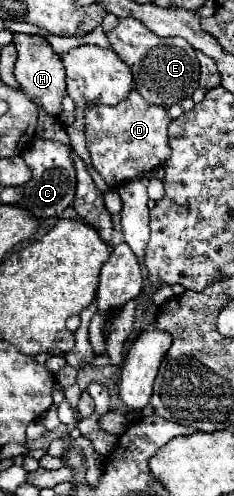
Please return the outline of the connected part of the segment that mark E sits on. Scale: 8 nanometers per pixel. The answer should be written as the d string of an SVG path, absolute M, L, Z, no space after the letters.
M118 18L116 26L110 32L106 32L106 38L112 50L120 56L120 60L124 60L124 64L130 66L134 76L134 88L150 104L172 106L182 102L184 98L190 98L198 88L200 64L196 60L196 52L190 48L190 44L186 44L186 40L160 38L136 18Z

